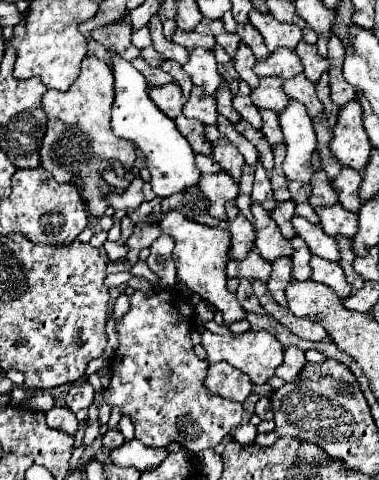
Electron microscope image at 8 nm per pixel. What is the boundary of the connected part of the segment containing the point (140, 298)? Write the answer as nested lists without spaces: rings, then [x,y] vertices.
[[[158,290],[150,296],[144,292],[134,292],[130,296],[130,310],[116,322],[118,334],[118,350],[114,352],[110,370],[112,380],[104,392],[104,400],[110,408],[118,408],[124,416],[128,416],[136,428],[136,440],[146,446],[168,446],[170,442],[182,444],[192,454],[200,450],[218,446],[242,420],[242,404],[212,394],[204,386],[204,374],[208,372],[208,362],[200,360],[192,350],[192,320],[194,308],[178,290]]]

